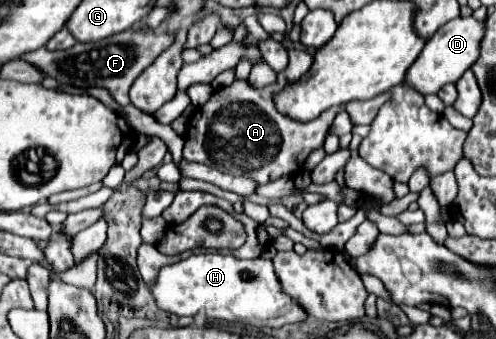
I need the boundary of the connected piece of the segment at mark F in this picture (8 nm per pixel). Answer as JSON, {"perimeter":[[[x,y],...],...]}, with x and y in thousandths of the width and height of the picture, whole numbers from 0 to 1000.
{"perimeter":[[[264,80],[196,127],[151,127],[135,150],[95,150],[91,139],[46,162],[50,180],[79,198],[95,227],[119,233],[155,257],[216,257],[240,310],[260,310],[260,257],[333,145],[353,127],[353,97],[317,97],[284,80]]]}

